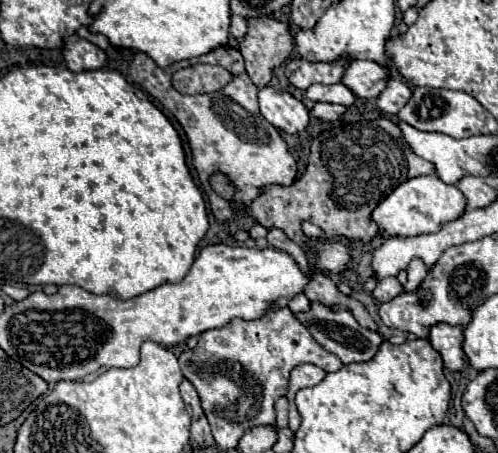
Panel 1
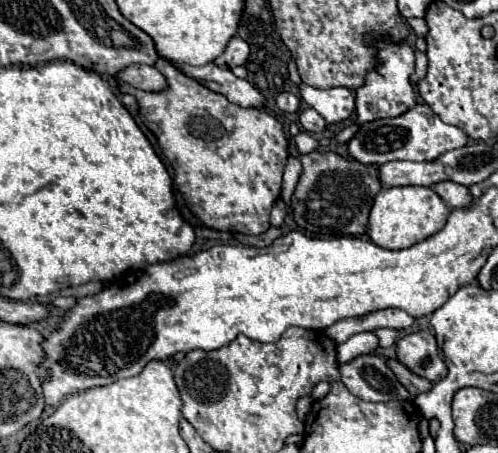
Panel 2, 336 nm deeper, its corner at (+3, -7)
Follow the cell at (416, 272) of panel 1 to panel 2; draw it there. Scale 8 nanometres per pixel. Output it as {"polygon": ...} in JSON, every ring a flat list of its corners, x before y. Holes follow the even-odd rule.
{"polygon":[[378,329,374,333,380,337,380,347,390,347,398,339,398,329]]}

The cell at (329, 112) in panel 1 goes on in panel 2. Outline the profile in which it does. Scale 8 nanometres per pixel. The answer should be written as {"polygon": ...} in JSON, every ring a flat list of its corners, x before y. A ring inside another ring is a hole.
{"polygon":[[312,107,300,111,300,123,302,123,302,127,306,131,314,131,314,133,316,131,324,131,324,127,326,127,324,117,320,113,316,113]]}

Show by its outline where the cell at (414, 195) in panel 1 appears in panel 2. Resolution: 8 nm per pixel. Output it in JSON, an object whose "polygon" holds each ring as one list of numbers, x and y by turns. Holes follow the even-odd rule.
{"polygon":[[388,187,382,189,370,211,368,235,384,249,408,249,438,233,450,215,448,205,430,187]]}

